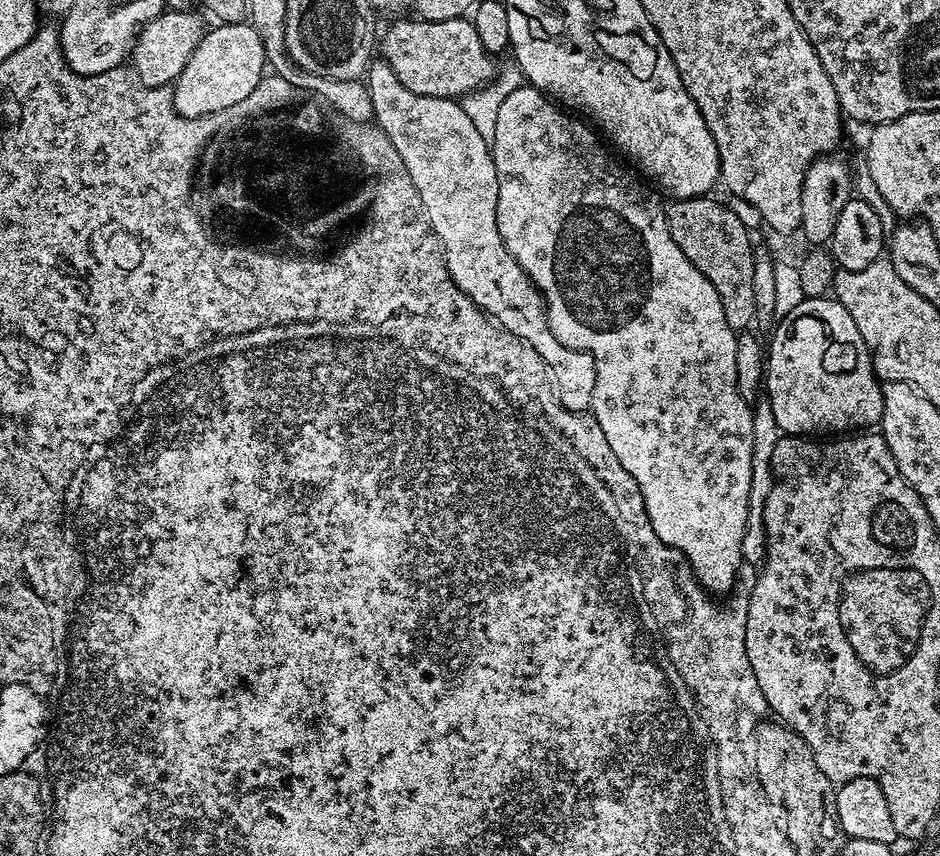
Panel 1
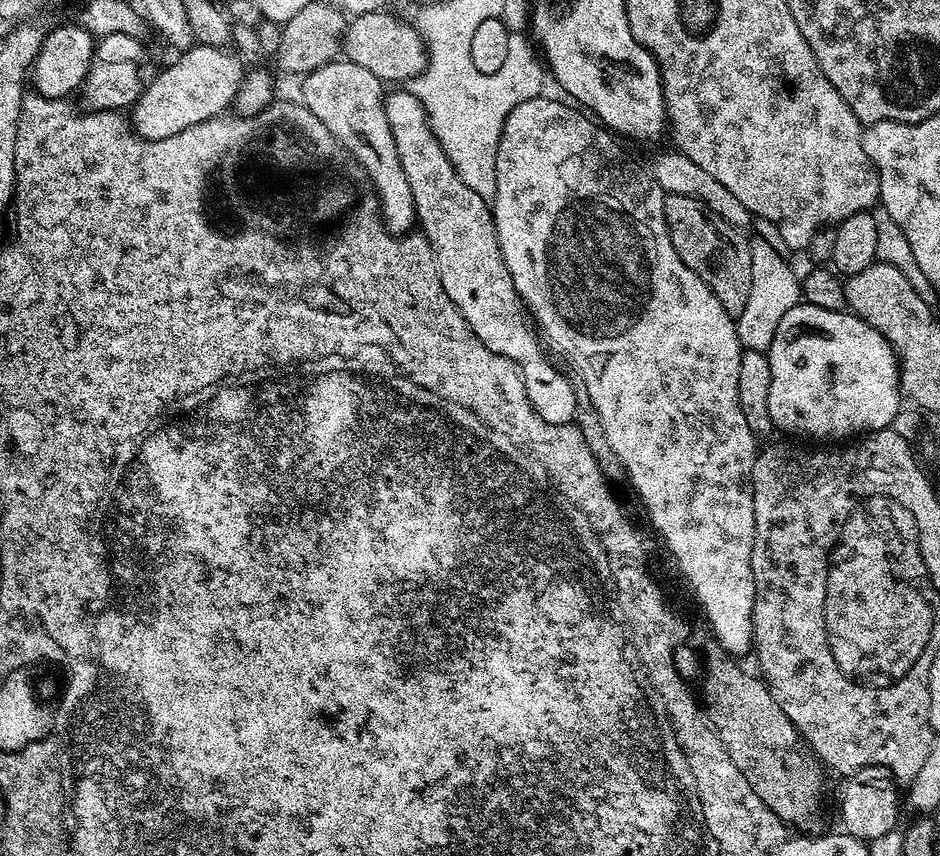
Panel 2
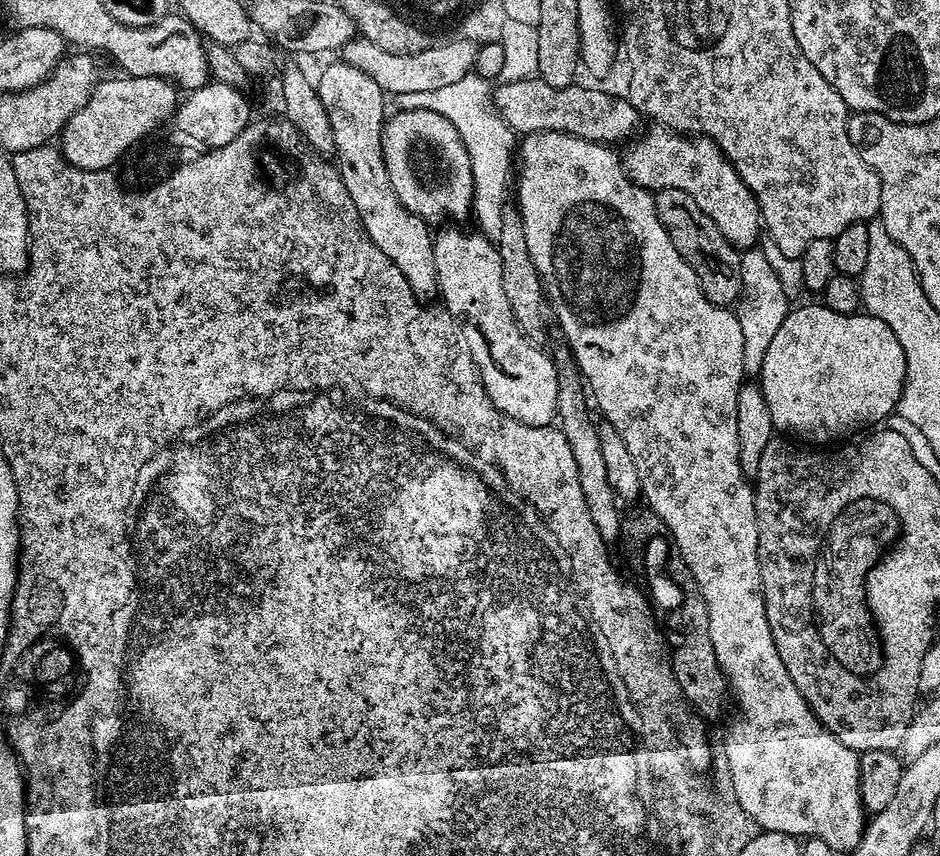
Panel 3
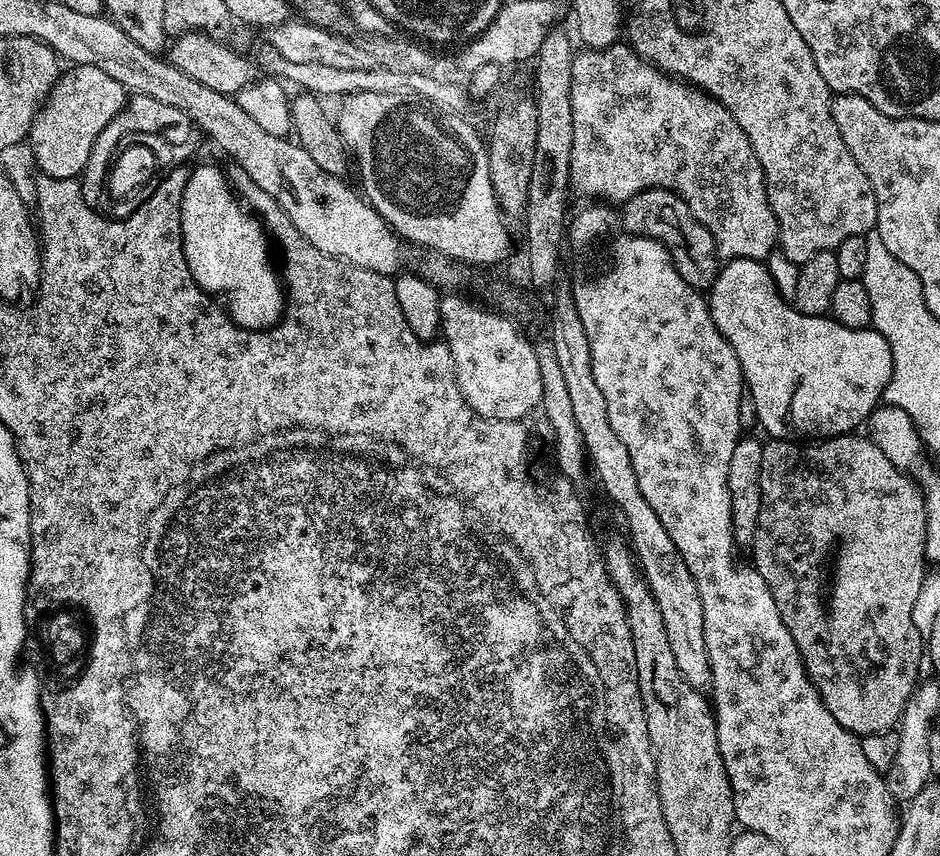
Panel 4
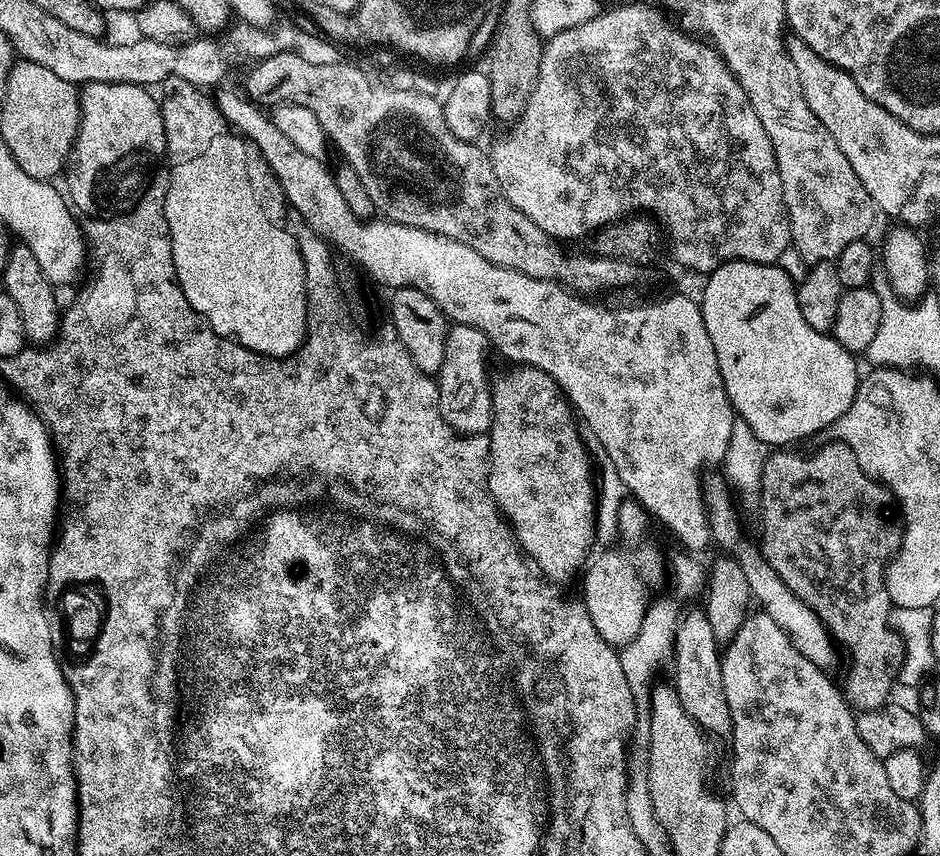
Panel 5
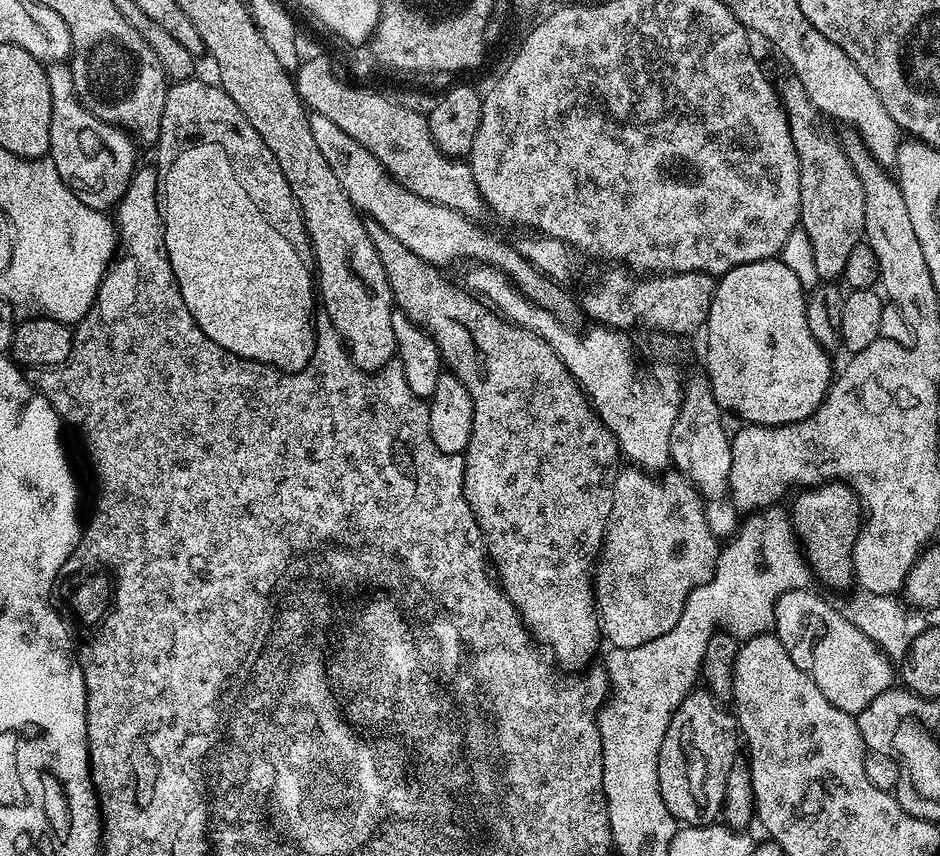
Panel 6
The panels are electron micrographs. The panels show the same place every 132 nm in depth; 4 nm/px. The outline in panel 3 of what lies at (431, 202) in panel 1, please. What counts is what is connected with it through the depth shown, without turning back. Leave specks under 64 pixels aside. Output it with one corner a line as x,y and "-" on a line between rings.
441,227
432,242
439,299
444,299
441,300
443,307
467,329
468,349
490,402
494,402
501,414
518,422
549,426
557,419
556,364
543,347
531,344
520,333
510,302
506,302
506,294
502,291
502,258
495,244
476,230
463,232
460,228
463,227

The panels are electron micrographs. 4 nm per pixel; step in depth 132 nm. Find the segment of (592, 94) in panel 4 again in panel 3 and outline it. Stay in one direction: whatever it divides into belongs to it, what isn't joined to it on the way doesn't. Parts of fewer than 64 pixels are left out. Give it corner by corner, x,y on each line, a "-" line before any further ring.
663,126
653,129
653,132
645,131
627,145
628,149
623,149
622,159
628,177
649,190
677,188
690,194
690,198
698,202
702,214
710,214
710,218
714,218
718,230
726,234
735,248
757,247
762,236
760,207
746,182
742,182
738,170
734,170
724,157
724,151
706,136
681,134

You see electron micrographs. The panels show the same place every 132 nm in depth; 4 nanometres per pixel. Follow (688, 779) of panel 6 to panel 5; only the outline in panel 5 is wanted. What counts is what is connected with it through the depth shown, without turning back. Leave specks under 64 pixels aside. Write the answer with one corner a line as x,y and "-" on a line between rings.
703,609
690,610
679,617
676,625
670,664
676,667
674,687
686,714
690,714
696,723
704,729
713,741
727,741
732,734
732,715
726,702
726,686
722,686
722,655
720,645
714,638
712,627

